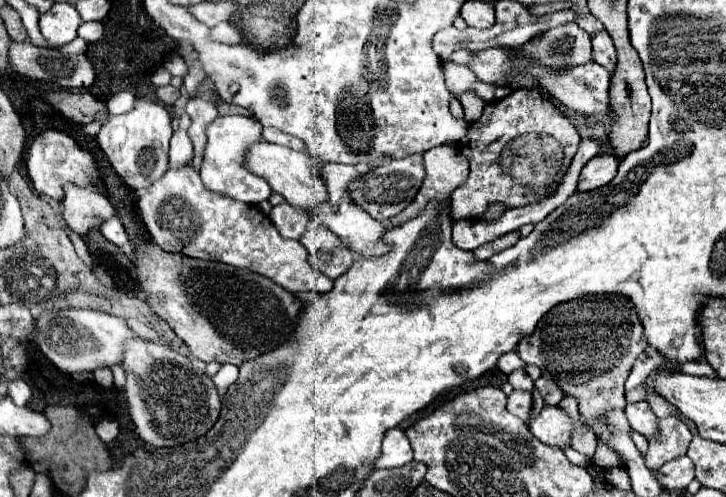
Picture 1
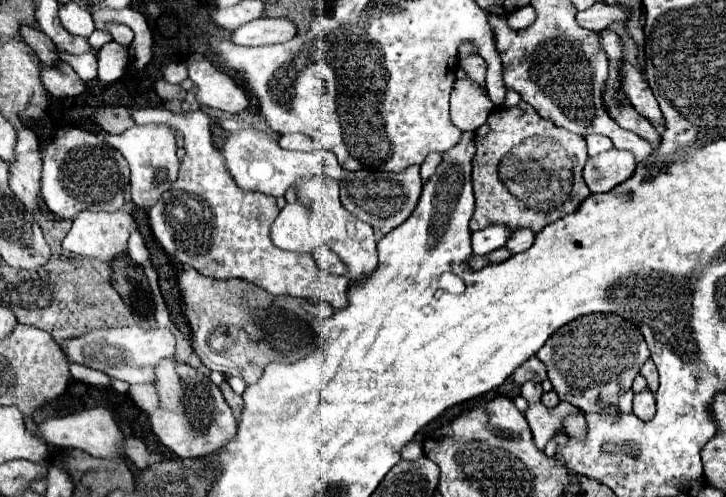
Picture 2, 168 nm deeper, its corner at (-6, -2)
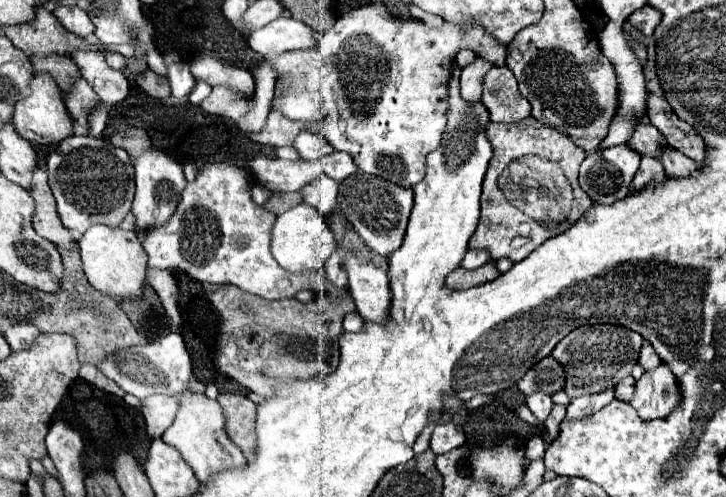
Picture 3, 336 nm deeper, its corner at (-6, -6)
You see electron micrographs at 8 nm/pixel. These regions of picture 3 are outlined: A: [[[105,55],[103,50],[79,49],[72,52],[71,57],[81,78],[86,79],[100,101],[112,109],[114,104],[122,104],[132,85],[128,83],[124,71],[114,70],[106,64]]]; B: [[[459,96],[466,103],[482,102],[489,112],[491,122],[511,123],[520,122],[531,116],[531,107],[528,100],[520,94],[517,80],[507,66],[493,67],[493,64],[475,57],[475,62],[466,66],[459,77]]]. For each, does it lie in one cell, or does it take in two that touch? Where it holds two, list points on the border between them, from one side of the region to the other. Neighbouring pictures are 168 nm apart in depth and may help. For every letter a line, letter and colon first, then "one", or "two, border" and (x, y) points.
A: one
B: two, border (492, 66), (483, 76), (481, 100)

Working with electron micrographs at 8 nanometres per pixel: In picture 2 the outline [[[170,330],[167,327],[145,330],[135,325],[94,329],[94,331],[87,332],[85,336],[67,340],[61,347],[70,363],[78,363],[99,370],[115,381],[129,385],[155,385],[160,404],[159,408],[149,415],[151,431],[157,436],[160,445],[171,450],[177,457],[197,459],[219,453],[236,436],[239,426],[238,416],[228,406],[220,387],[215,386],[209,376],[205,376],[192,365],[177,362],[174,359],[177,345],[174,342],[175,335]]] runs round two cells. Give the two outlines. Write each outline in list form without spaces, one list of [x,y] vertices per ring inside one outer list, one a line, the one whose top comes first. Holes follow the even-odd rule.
[[[135,325],[94,329],[87,332],[85,336],[67,340],[61,347],[70,363],[78,363],[99,370],[115,381],[129,385],[155,385],[155,369],[158,364],[161,360],[175,358],[177,345],[174,342],[175,335],[170,330],[167,327],[145,330]]]
[[[175,359],[161,360],[155,369],[159,408],[149,415],[151,431],[160,445],[182,459],[197,459],[219,453],[237,434],[238,416],[228,406],[220,387],[192,365]]]

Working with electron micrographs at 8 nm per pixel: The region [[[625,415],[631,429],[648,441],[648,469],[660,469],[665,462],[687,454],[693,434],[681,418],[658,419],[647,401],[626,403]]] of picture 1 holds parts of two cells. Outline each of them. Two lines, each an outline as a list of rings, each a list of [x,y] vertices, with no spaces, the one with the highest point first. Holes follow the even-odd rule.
[[[647,401],[626,403],[625,415],[632,430],[635,430],[646,439],[657,438],[659,434],[657,428],[658,418]]]
[[[669,417],[658,419],[657,438],[647,439],[648,451],[645,466],[648,469],[660,469],[665,462],[687,454],[693,434],[681,418]]]

